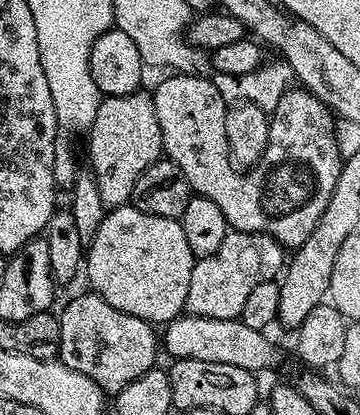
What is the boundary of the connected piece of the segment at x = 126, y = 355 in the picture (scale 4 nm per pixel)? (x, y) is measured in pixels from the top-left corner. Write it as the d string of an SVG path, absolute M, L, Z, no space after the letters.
M86 292L78 298L73 298L65 306L65 311L60 311L61 327L59 328L59 348L61 353L59 361L67 368L75 372L83 372L95 384L99 384L106 392L122 390L131 380L139 380L143 372L154 369L157 358L157 346L159 350L159 334L150 323L142 318L131 316L127 312L119 312L119 308L111 308L107 300L103 300L97 294Z

